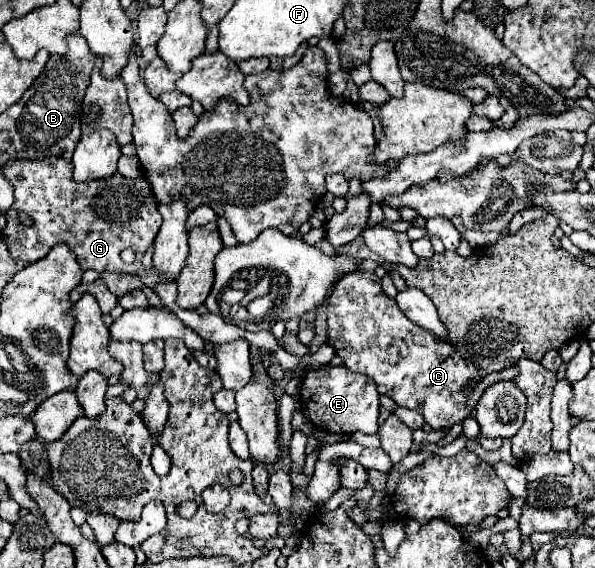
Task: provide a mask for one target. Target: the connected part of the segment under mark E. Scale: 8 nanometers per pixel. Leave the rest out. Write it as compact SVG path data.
M319 365L305 373L299 403L305 405L305 411L311 419L319 419L317 425L329 433L375 433L377 431L377 417L379 417L379 393L377 385L361 375L349 371L345 365Z

